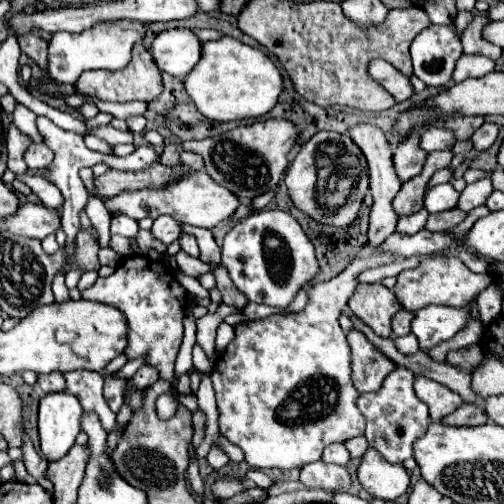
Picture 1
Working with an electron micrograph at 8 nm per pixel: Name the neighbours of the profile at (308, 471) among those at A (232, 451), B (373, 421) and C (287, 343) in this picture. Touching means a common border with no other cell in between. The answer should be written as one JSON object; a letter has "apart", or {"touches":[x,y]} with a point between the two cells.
{"A":"apart","B":"apart","C":{"touches":[310,462]}}

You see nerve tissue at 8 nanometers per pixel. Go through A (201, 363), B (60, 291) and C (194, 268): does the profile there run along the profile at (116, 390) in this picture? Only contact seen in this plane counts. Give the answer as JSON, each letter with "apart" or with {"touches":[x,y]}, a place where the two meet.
{"A":"apart","B":"apart","C":"apart"}

